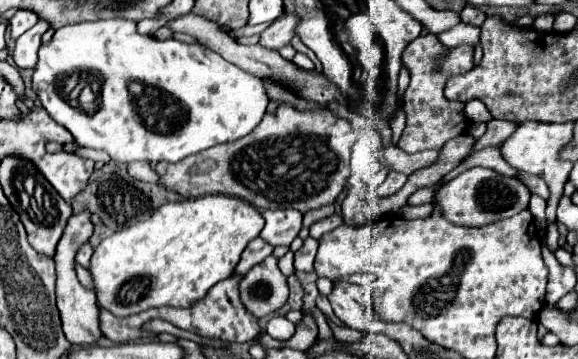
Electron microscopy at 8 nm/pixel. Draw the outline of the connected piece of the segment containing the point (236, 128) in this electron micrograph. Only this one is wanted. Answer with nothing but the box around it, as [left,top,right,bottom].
[32,18,270,164]

